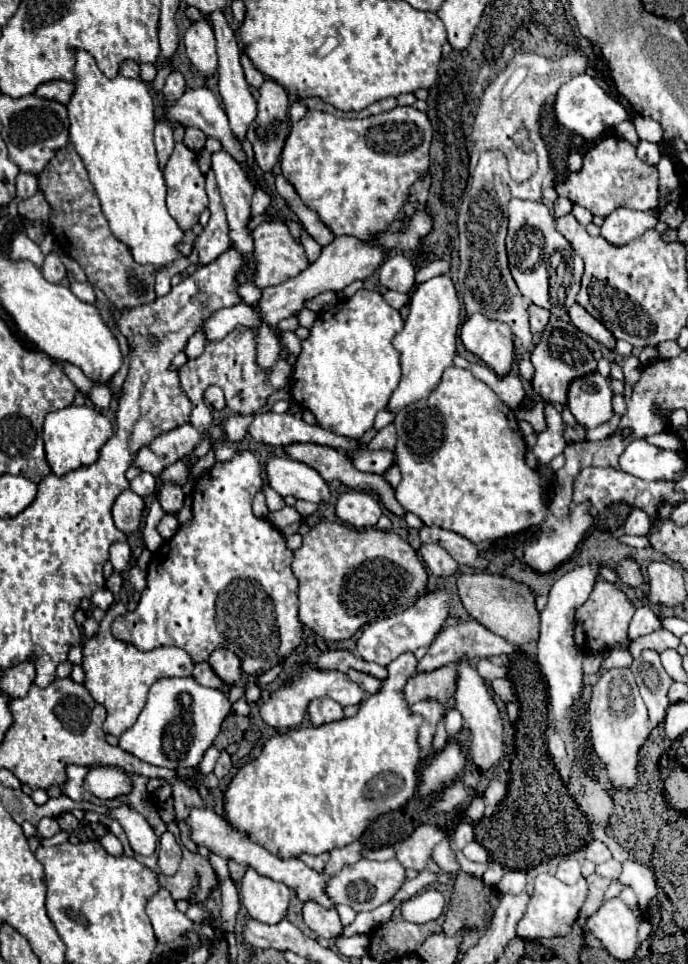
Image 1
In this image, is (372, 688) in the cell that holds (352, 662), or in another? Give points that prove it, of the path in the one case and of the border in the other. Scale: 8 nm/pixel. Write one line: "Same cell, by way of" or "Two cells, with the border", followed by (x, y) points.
Two cells, with the border (348, 673), (349, 671), (363, 672), (364, 674), (374, 676), (375, 679), (381, 681)

